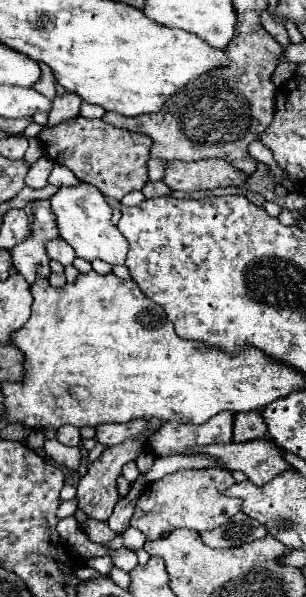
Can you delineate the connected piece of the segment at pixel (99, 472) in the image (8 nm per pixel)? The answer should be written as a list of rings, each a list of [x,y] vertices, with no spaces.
[[[123,441],[121,445],[115,445],[115,447],[109,447],[103,451],[103,455],[93,461],[89,465],[89,471],[81,477],[79,485],[77,485],[77,505],[91,517],[91,519],[97,519],[97,521],[105,521],[111,517],[113,513],[113,507],[117,505],[119,501],[119,493],[117,493],[117,477],[121,475],[121,467],[129,461],[135,461],[139,457],[137,449],[141,449],[143,441]]]

